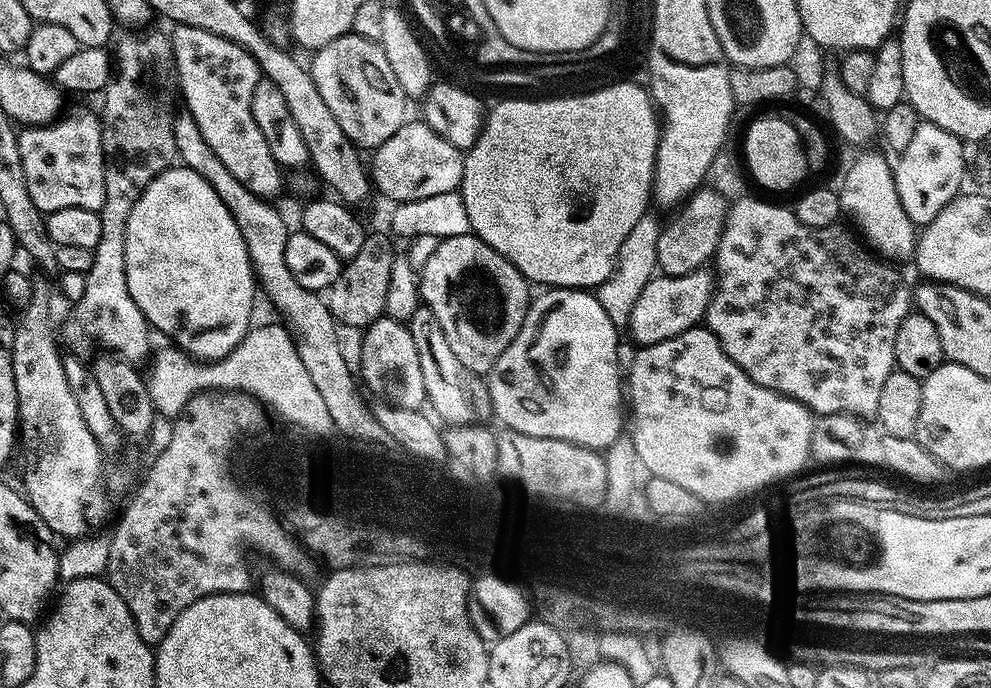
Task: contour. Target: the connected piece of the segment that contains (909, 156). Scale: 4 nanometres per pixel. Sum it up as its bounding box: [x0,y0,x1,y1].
[892,122,965,226]

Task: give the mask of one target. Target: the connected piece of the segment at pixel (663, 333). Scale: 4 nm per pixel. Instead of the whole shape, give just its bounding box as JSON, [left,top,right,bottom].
[626,268,714,346]

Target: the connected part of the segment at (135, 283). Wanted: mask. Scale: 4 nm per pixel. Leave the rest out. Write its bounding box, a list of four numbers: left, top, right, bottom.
[124,166,258,362]

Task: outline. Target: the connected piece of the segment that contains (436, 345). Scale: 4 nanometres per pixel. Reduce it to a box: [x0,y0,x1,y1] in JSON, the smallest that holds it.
[406,306,493,424]

